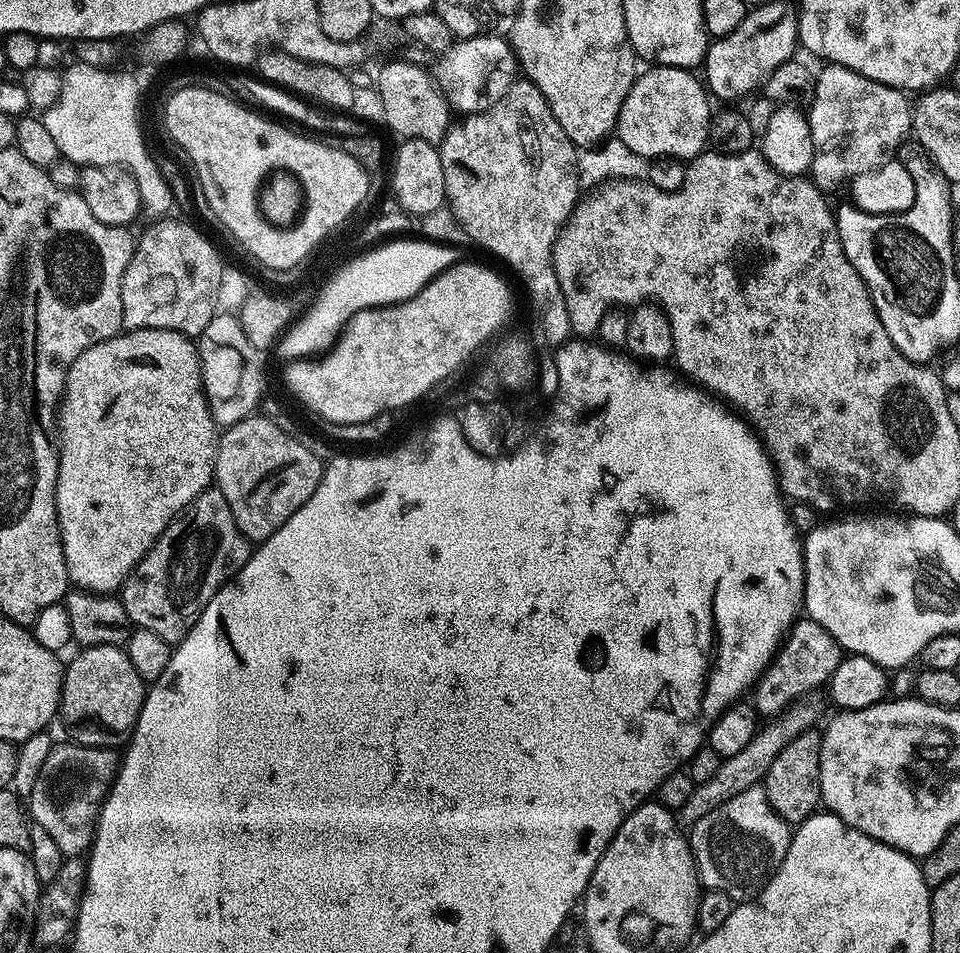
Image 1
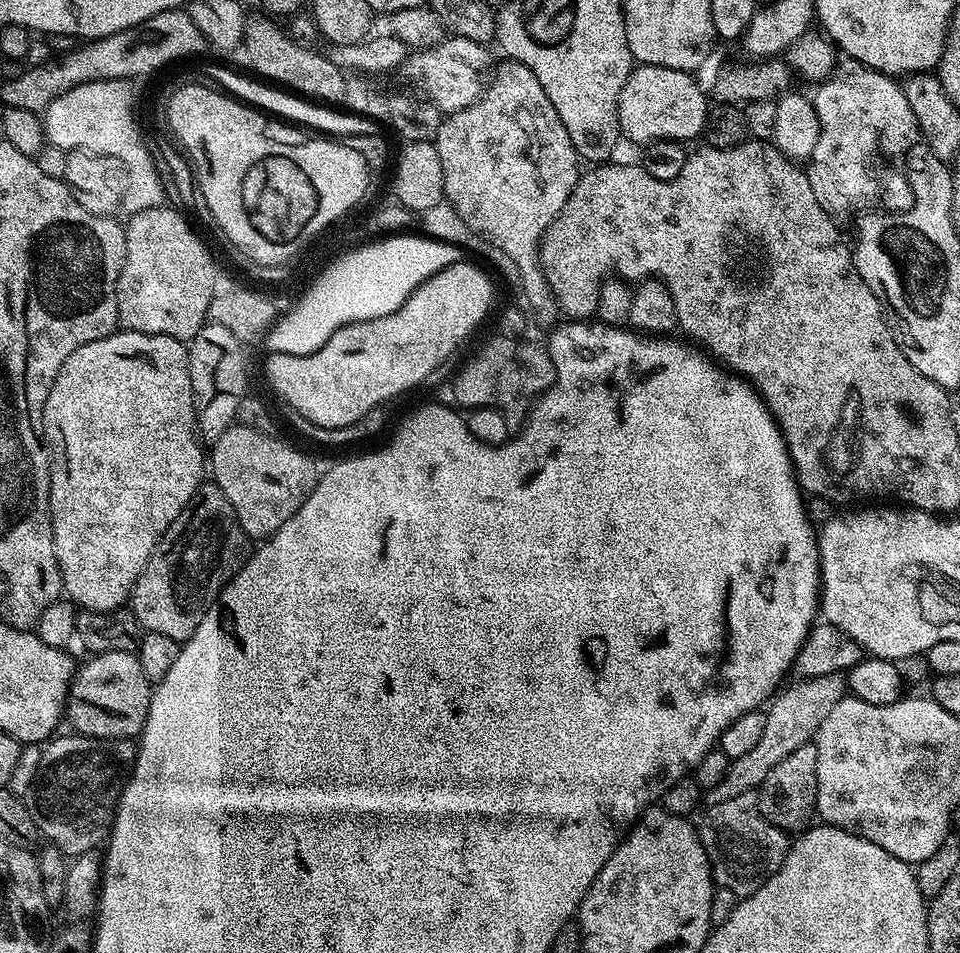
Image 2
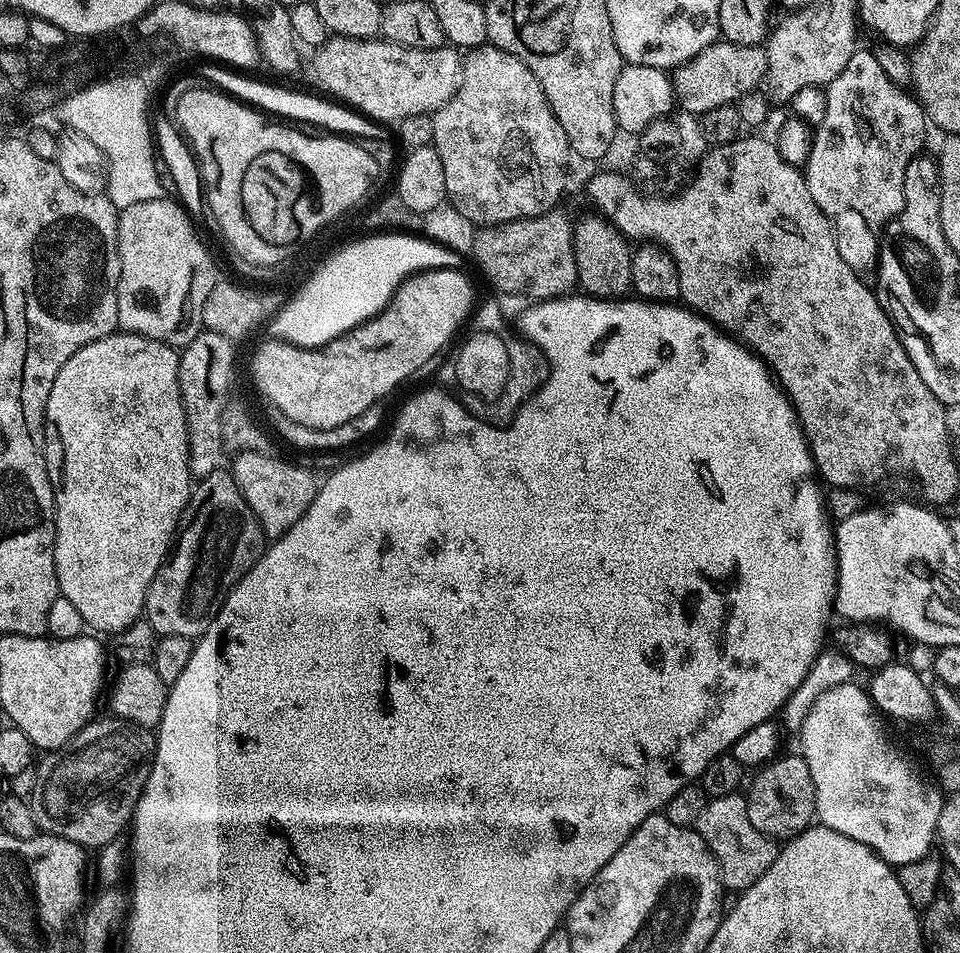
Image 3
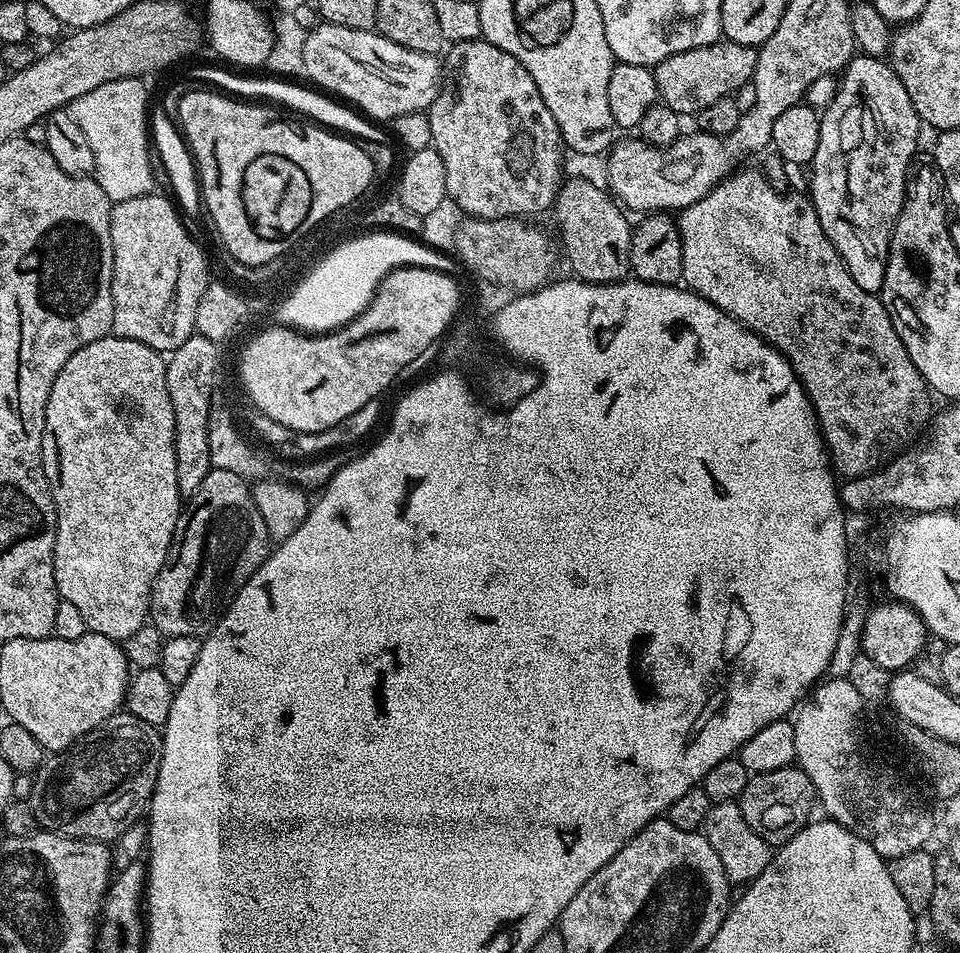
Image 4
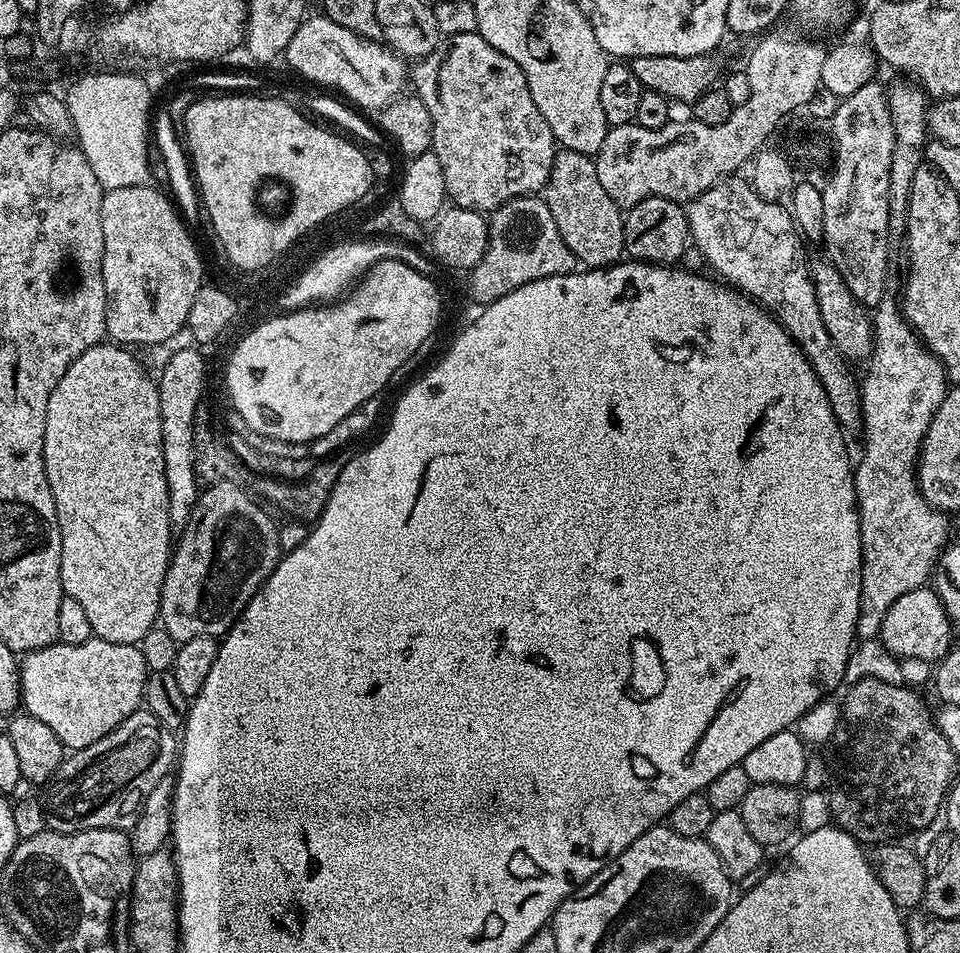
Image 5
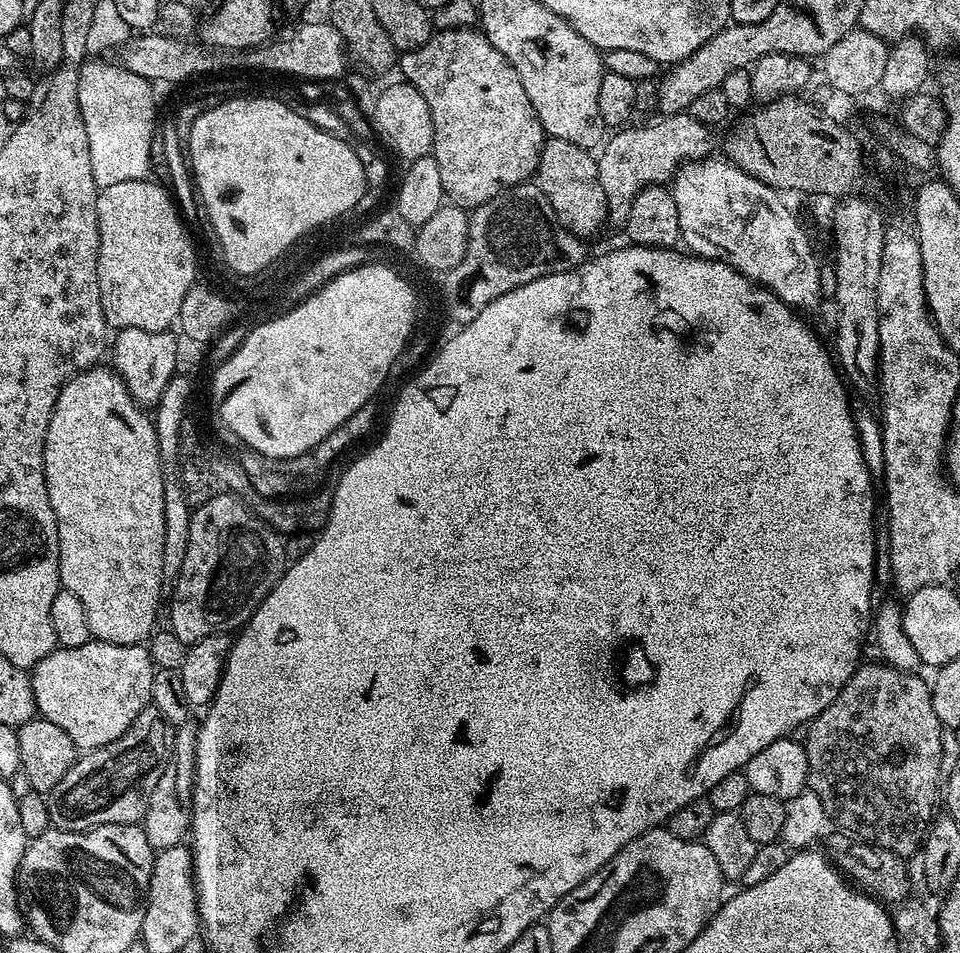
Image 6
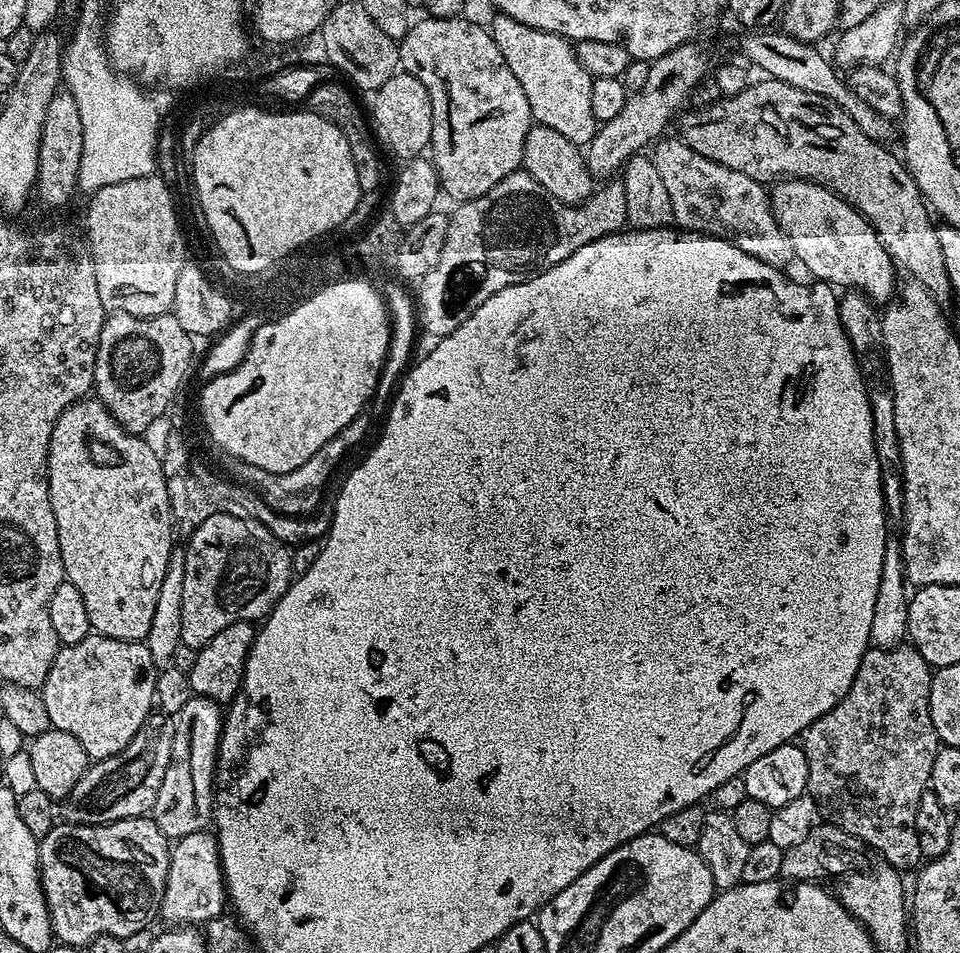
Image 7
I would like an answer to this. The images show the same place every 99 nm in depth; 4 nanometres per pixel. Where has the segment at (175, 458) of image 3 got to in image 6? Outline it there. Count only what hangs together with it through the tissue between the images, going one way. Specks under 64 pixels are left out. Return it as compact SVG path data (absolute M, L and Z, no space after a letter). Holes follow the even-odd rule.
M93 366L77 372L62 386L44 443L46 490L58 522L60 587L78 594L93 637L111 644L144 644L153 635L156 615L162 612L160 591L166 588L162 574L164 468L160 465L156 425L144 412L111 367Z

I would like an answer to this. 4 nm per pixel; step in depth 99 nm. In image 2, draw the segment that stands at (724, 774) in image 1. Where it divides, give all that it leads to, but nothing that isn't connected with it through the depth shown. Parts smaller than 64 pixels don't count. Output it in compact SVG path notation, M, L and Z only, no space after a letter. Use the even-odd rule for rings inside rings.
M838 672L822 674L809 680L800 678L795 682L797 684L790 685L788 689L785 687L767 705L766 727L762 730L758 746L754 746L754 750L749 750L747 754L742 754L742 758L731 761L726 770L726 778L722 778L718 786L707 789L706 800L709 805L726 802L726 798L734 798L734 794L756 792L766 774L770 774L770 770L774 770L774 766L778 766L782 758L794 754L798 746L809 743L815 737L822 722L826 722L826 714L830 714L830 710L834 710L834 706L838 706L838 702L846 695L845 677Z

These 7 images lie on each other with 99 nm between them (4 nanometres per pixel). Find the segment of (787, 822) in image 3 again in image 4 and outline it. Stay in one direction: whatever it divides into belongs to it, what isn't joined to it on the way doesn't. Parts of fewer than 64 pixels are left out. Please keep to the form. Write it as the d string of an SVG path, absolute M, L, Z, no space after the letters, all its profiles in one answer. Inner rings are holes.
M789 766L782 770L757 772L749 775L746 790L742 790L738 801L742 818L750 825L750 830L773 846L785 844L794 834L804 829L813 815L812 803L817 803L816 787L799 766Z

